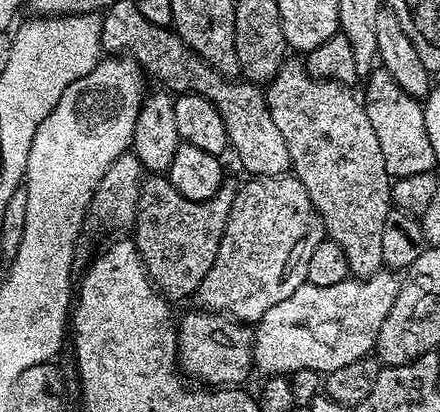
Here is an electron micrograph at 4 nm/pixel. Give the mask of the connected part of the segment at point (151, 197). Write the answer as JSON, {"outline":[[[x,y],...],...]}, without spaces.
{"outline":[[[154,173],[143,178],[140,197],[138,198],[138,212],[134,218],[132,238],[138,246],[138,252],[146,266],[146,273],[151,283],[171,301],[186,299],[197,292],[200,281],[208,277],[208,269],[212,269],[212,261],[216,261],[216,252],[220,249],[220,237],[224,237],[224,225],[228,225],[228,213],[232,201],[236,201],[238,187],[223,182],[218,190],[208,201],[188,201],[178,190],[170,184],[169,178]]]}

